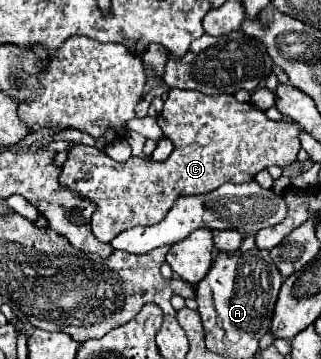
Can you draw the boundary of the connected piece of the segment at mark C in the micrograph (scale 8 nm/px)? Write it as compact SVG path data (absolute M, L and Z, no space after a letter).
M171 89L161 115L157 117L157 123L161 131L169 135L169 139L173 141L173 153L161 163L149 161L143 157L129 157L125 163L117 163L103 149L89 147L83 143L73 143L67 149L69 157L63 163L59 185L95 203L95 211L91 215L91 229L93 229L93 235L103 243L111 243L113 237L117 237L125 229L159 223L179 197L203 195L221 187L223 183L247 183L255 177L255 173L271 165L287 167L297 159L297 151L301 149L297 123L271 121L255 105L239 103L233 95L227 95L227 93L205 95L197 91Z

